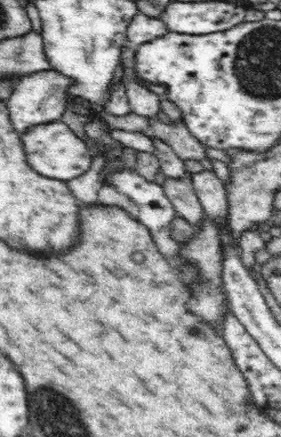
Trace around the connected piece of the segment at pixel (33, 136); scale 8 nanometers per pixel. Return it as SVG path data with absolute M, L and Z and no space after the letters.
M50 122L31 128L22 134L21 142L24 143L23 148L28 164L41 176L67 182L90 169L93 157L86 148L86 143L78 139L68 125L62 122Z

